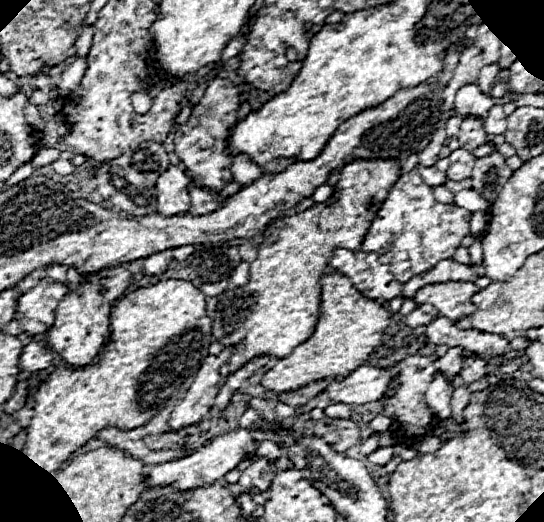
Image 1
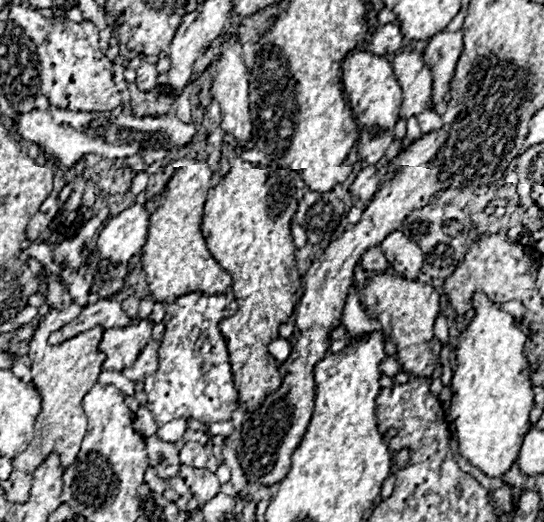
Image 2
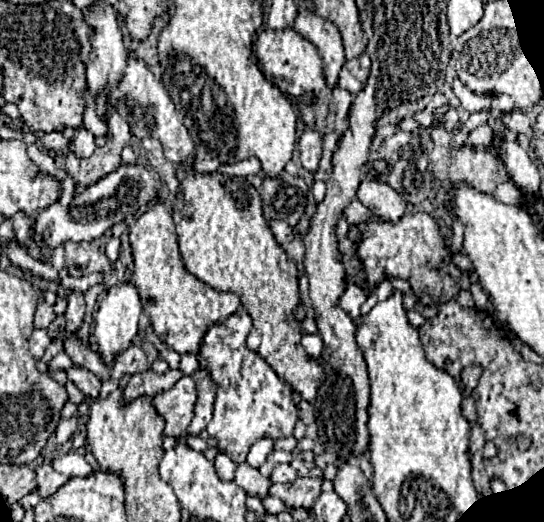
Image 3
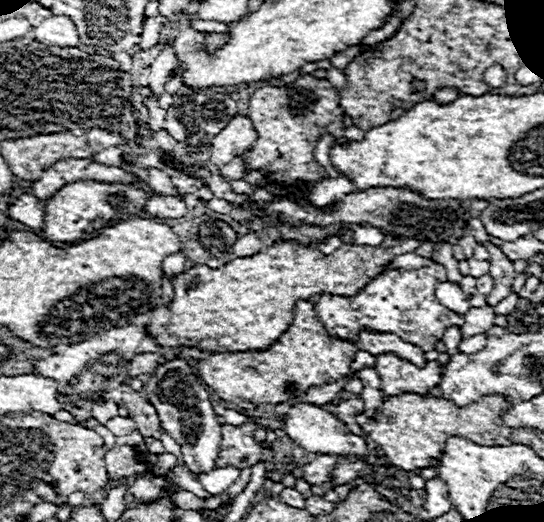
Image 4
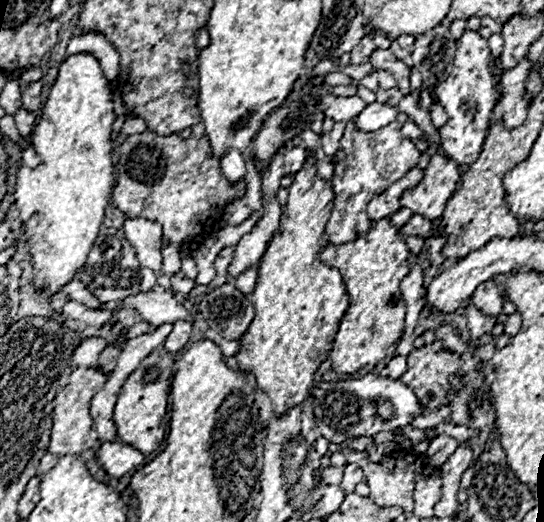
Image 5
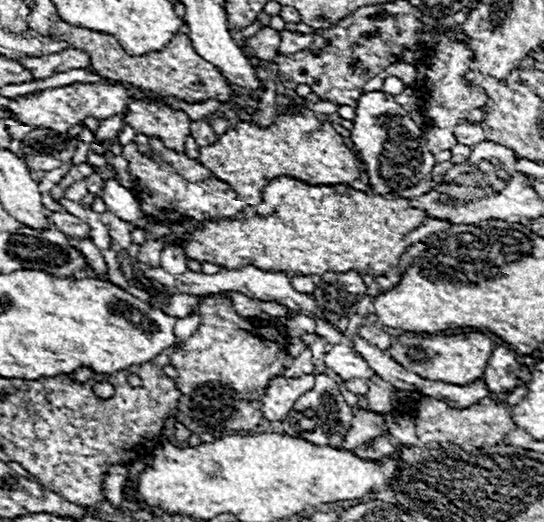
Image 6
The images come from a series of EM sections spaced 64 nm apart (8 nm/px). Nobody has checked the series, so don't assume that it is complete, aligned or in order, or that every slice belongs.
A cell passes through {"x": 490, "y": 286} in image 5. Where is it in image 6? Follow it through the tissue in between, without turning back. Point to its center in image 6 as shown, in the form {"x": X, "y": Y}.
{"x": 344, "y": 58}

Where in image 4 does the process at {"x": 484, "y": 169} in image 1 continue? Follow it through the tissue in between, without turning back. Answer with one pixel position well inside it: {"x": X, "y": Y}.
{"x": 477, "y": 319}

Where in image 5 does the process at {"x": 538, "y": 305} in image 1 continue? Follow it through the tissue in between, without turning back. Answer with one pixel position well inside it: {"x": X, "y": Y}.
{"x": 476, "y": 213}

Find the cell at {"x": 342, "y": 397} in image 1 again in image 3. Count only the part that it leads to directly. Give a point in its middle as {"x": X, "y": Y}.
{"x": 116, "y": 323}

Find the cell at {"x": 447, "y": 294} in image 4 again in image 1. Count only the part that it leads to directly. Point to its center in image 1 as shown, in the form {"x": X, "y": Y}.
{"x": 468, "y": 199}

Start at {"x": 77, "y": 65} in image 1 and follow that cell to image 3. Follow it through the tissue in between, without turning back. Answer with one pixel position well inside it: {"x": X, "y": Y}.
{"x": 525, "y": 174}

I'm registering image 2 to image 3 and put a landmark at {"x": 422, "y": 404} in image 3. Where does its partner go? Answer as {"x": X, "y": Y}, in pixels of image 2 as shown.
{"x": 348, "y": 457}

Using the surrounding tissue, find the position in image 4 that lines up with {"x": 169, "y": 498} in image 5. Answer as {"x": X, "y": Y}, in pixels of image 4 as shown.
{"x": 14, "y": 272}

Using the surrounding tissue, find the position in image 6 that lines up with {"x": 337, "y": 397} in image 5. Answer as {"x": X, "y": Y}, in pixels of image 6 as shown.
{"x": 384, "y": 166}

